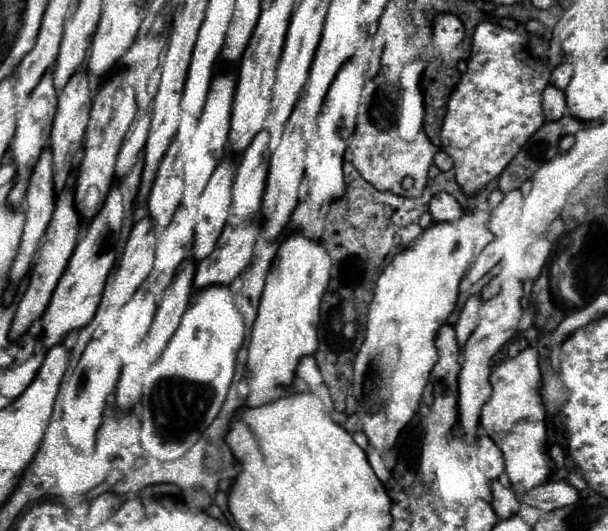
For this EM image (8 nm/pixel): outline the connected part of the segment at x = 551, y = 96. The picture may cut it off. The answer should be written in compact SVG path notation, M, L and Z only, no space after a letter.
M548 85L544 89L544 117L546 121L558 121L566 115L566 101L564 101L564 93L552 85Z

